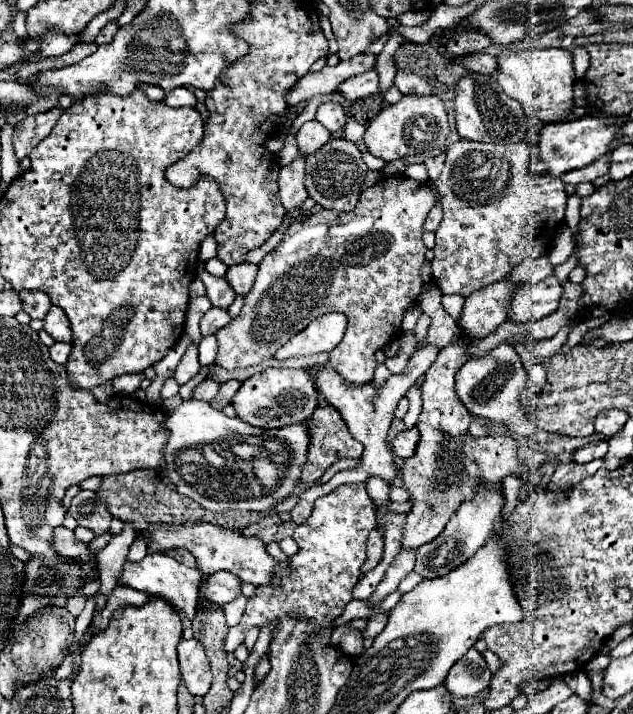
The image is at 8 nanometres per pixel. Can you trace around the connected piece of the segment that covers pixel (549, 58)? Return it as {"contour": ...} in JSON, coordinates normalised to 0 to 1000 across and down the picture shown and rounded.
{"contour":[[[861,67],[845,73],[795,73],[785,78],[785,115],[798,132],[817,140],[836,165],[848,165],[858,174],[889,171],[905,154],[905,76],[899,70]]]}

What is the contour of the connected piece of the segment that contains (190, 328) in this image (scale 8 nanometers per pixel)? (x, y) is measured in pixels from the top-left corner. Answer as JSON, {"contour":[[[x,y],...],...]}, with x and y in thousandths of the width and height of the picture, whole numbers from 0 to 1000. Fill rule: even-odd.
{"contour":[[[325,415],[308,416],[299,420],[292,450],[292,465],[302,471],[305,479],[318,476],[314,451],[322,438],[333,431],[333,424]]]}

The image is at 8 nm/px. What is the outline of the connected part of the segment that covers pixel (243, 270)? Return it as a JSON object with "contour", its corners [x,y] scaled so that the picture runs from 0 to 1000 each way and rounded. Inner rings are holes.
{"contour":[[[393,367],[365,373],[355,384],[355,389],[365,398],[365,403],[371,406],[371,412],[381,412],[381,415],[387,415],[397,406],[403,387],[406,387],[406,370],[393,370]]]}

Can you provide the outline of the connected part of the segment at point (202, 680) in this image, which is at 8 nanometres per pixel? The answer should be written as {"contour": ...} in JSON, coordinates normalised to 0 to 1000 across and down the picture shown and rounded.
{"contour":[[[314,896],[283,899],[283,930],[286,952],[305,975],[324,975],[333,964],[333,933]]]}

